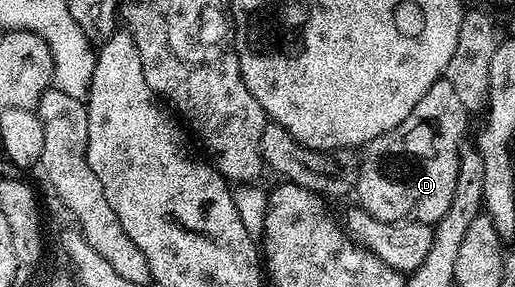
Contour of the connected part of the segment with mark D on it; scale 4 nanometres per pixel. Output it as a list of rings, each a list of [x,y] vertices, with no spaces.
[[[444,77],[436,80],[424,93],[424,97],[417,101],[406,120],[380,133],[380,137],[372,137],[372,141],[362,144],[362,160],[358,163],[358,175],[356,174],[356,196],[358,195],[360,207],[384,222],[436,224],[452,205],[459,152],[464,143],[462,138],[466,135],[466,118],[467,109],[460,101],[456,89],[452,89],[452,85]]]

